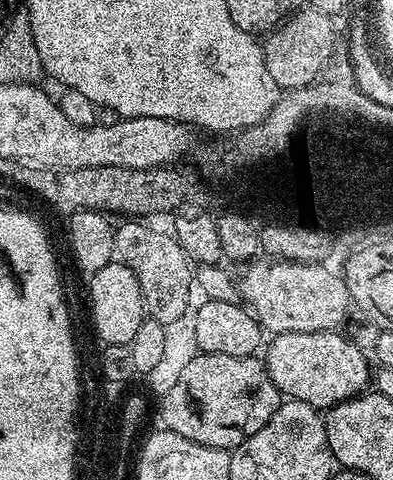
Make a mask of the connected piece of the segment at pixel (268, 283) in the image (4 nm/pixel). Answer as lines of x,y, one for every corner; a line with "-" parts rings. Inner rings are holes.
258,260
243,270
246,271
240,277
241,297
245,305
252,308
252,313
263,331
271,335
335,331
349,317
352,299
346,279
325,263

